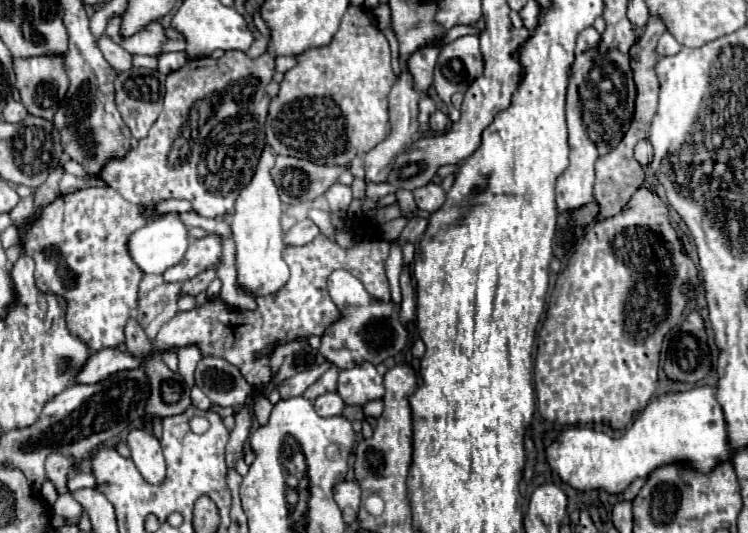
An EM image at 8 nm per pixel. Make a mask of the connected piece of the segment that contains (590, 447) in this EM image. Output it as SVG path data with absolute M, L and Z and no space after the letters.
M700 386L688 392L674 392L656 398L618 440L592 428L566 428L552 440L552 444L546 446L546 462L552 472L556 472L562 482L572 488L604 488L610 494L624 492L634 478L646 478L654 468L668 462L688 460L692 468L710 472L716 462L728 460L732 454L726 438L724 414L714 392L714 386Z

